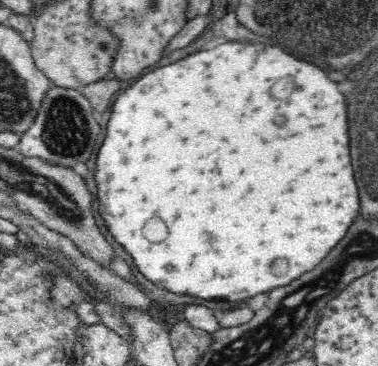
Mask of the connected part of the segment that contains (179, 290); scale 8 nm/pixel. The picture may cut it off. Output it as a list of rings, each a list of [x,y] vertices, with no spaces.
[[[223,43],[215,49],[187,55],[181,61],[157,67],[155,71],[143,75],[127,91],[119,93],[111,105],[105,141],[101,143],[95,157],[93,181],[97,213],[113,241],[119,243],[123,251],[133,259],[137,271],[145,279],[155,283],[159,289],[167,289],[175,295],[187,295],[205,301],[213,299],[239,303],[251,299],[257,293],[267,293],[272,289],[289,285],[295,277],[301,277],[309,269],[317,267],[321,259],[331,251],[331,247],[345,235],[349,223],[357,215],[359,199],[349,161],[349,137],[345,123],[345,103],[337,85],[329,81],[317,67],[297,61],[281,49],[267,45]]]

